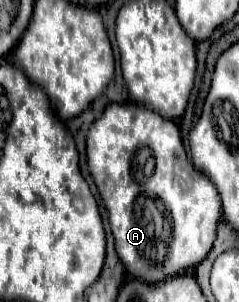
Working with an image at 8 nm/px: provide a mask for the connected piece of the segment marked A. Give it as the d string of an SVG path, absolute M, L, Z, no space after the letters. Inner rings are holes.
M129 103L129 105L109 105L103 115L93 123L93 127L89 129L89 135L87 135L87 165L89 165L89 173L97 185L97 191L105 203L105 209L109 213L109 225L111 225L111 231L113 231L113 237L115 237L115 249L117 249L117 255L121 259L121 263L125 265L125 271L127 275L131 275L133 279L141 279L149 285L155 285L155 283L161 283L165 279L171 279L171 277L177 277L177 275L183 275L187 269L193 269L195 265L199 265L205 255L211 251L213 243L215 243L215 231L217 231L217 225L221 221L221 201L219 201L219 193L215 189L215 185L209 181L209 177L205 177L203 173L197 173L193 169L193 163L187 159L185 155L185 149L183 149L183 141L181 141L181 135L179 135L179 129L173 121L165 121L159 113L153 113L151 109L145 109L141 105L135 105L135 103ZM157 201L161 203L161 215L153 215L153 211L159 211L157 207Z

